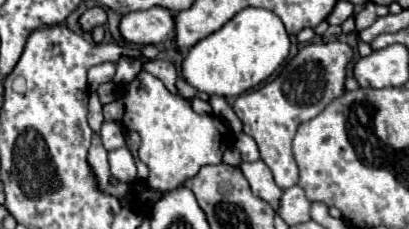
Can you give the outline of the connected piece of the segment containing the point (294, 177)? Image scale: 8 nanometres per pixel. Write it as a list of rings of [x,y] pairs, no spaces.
[[[325,42],[325,44],[307,44],[297,52],[293,60],[281,70],[281,74],[265,84],[259,90],[241,94],[233,110],[243,122],[243,132],[249,134],[261,152],[261,160],[273,172],[273,178],[279,188],[291,188],[299,182],[299,170],[291,154],[291,140],[299,124],[315,118],[323,108],[345,92],[345,66],[351,58],[351,48],[343,42]]]

